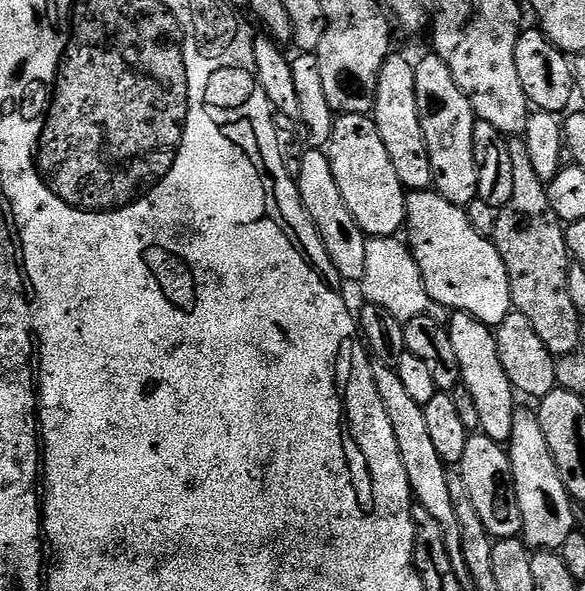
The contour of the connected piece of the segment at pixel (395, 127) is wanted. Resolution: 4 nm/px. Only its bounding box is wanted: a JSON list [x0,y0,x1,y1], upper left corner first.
[372,54,434,193]

